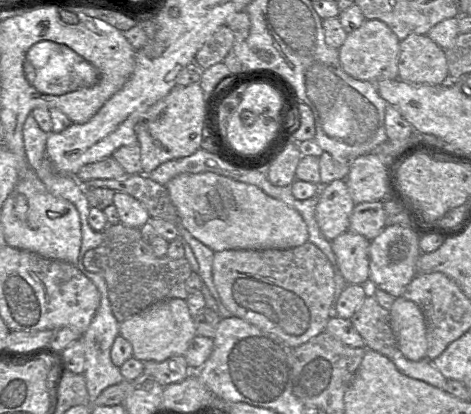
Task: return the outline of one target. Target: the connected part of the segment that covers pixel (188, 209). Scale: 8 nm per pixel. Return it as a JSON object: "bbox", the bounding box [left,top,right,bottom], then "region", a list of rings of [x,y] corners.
{"bbox":[165,172,309,250],"region":[[[212,172],[183,173],[165,185],[183,227],[213,250],[292,249],[308,241],[309,232],[301,214],[272,198],[255,185]]]}

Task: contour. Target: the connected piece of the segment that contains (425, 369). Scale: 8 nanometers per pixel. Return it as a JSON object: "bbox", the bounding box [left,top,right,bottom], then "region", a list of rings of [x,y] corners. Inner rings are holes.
{"bbox":[390,350,447,390],"region":[[[396,350],[390,360],[406,376],[444,390],[447,379],[427,358],[411,361],[406,359],[400,350]]]}

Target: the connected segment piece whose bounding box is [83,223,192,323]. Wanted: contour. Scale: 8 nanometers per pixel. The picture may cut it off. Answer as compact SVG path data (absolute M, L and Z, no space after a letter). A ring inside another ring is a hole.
M118 223L108 225L103 231L102 243L86 252L84 266L105 279L111 310L119 323L159 301L188 298L186 280L192 274L192 269L184 258L183 241L176 238L169 243L166 257L157 257L150 244L143 239L140 229Z

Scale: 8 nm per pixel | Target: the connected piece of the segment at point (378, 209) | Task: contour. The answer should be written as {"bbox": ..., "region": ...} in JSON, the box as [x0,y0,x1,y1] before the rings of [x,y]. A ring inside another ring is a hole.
{"bbox":[350,201,387,240],"region":[[[383,201],[356,204],[350,217],[350,230],[368,240],[376,238],[387,225]]]}

